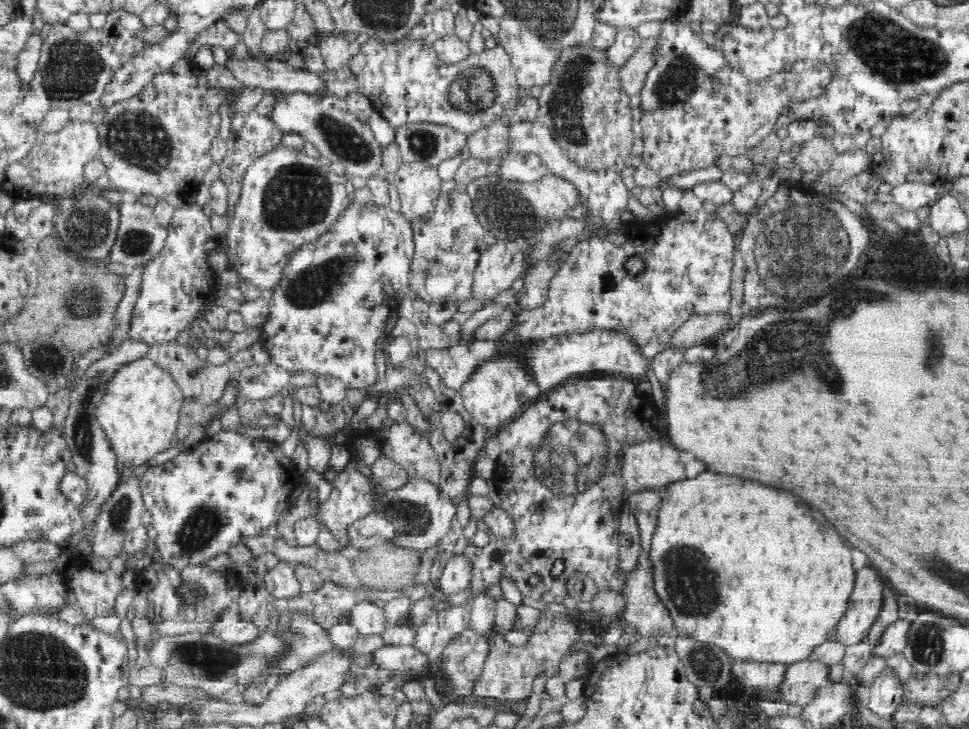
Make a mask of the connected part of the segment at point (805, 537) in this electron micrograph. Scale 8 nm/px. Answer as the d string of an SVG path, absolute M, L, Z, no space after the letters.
M702 472L696 478L680 480L680 482L674 482L666 488L666 496L662 498L662 504L660 504L660 516L658 516L658 522L656 522L656 530L654 530L652 546L649 550L652 584L659 600L667 608L680 637L690 637L700 642L716 644L726 654L734 656L734 660L794 664L808 659L808 656L814 650L814 646L818 646L822 643L822 640L826 640L826 635L834 626L836 626L837 641L844 646L852 646L852 644L860 644L866 641L868 631L882 609L880 576L872 568L862 568L862 570L856 572L856 582L854 582L854 568L852 568L852 560L850 560L850 550L848 550L848 556L842 556L846 552L846 546L844 546L842 540L844 538L834 530L834 526L830 526L814 508L806 506L804 502L798 502L796 496L792 496L784 490L774 490L774 488L756 484L752 480L744 482L742 478L734 478L734 476Z

